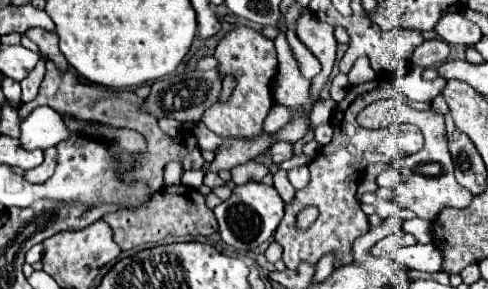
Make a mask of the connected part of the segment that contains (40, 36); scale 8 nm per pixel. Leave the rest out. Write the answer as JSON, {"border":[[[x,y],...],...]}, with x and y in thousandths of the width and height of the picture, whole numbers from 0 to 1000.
{"border":[[[68,93],[68,100],[55,100],[51,107],[51,121],[64,135],[64,142],[72,142],[76,156],[80,156],[80,176],[84,176],[84,190],[100,190],[100,204],[121,232],[121,239],[137,239],[141,225],[137,225],[137,204],[129,197],[129,183],[121,176],[121,156],[117,156],[117,121],[113,121],[113,107],[92,107],[92,100],[84,100],[84,93]]]}

